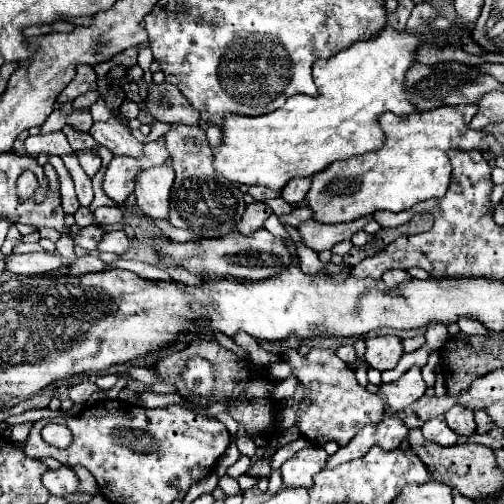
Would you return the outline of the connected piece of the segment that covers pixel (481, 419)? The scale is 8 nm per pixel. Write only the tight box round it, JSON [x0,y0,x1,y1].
[476,409,494,433]

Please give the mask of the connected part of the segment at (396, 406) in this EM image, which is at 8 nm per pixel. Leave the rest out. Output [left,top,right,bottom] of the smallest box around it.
[380,367,426,411]

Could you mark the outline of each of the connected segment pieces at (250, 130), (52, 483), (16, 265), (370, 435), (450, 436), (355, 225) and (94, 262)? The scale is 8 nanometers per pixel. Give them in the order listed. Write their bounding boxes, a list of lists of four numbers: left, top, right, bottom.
[[214,27,422,189],[42,467,80,497],[4,253,62,275],[326,409,408,467],[422,415,460,445],[298,217,370,253],[70,255,106,275]]

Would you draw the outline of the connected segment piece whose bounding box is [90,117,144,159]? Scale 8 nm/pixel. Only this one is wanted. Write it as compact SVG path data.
M110 117L106 123L94 123L90 135L94 137L96 143L104 145L114 155L128 155L136 159L144 155L144 143L132 137L128 127L118 123L114 117Z

